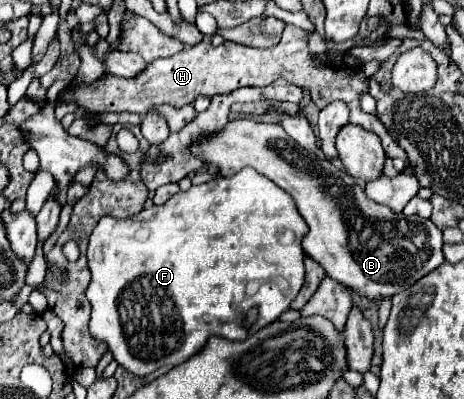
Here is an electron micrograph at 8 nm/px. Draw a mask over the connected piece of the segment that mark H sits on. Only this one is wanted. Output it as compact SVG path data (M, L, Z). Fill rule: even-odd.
M287 25L283 31L283 37L279 45L271 49L255 49L247 45L239 45L233 41L225 41L219 47L213 47L209 41L201 41L189 49L183 49L177 55L161 57L151 61L139 77L131 79L119 79L115 75L99 77L93 83L69 83L63 87L63 91L57 95L57 103L75 103L81 111L91 113L103 113L103 111L129 111L145 115L151 105L169 103L175 107L193 103L197 95L215 95L215 93L231 93L239 87L255 85L265 87L273 83L275 79L287 79L299 87L307 87L311 91L311 97L319 109L323 109L327 103L335 99L343 99L351 109L351 123L363 127L367 131L373 131L382 140L385 153L393 158L401 158L405 162L405 171L410 170L410 162L406 152L395 143L390 133L382 122L373 115L361 111L359 107L359 93L367 91L367 79L361 77L355 69L341 67L341 65L323 65L317 67L309 61L309 49L307 49L307 33L295 25Z

